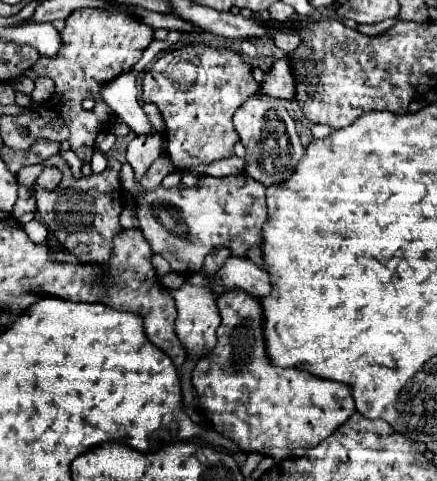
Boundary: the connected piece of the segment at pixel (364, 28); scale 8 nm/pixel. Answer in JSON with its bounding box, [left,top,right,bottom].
[356,19,396,37]

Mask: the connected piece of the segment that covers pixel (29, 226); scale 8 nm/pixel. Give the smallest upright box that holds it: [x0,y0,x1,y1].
[24,221,48,243]

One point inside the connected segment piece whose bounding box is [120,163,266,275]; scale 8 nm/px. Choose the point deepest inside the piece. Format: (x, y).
(183, 225)

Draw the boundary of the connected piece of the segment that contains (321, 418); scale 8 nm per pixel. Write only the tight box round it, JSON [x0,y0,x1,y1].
[192,291,356,451]

